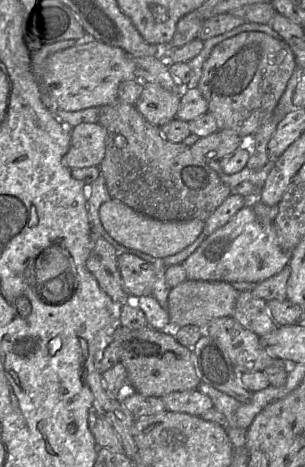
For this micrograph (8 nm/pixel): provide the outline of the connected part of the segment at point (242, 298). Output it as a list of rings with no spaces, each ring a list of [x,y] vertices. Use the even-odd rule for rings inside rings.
[[[243,291],[239,293],[232,317],[244,328],[262,337],[277,328],[267,307],[266,301],[253,296],[251,291]]]

